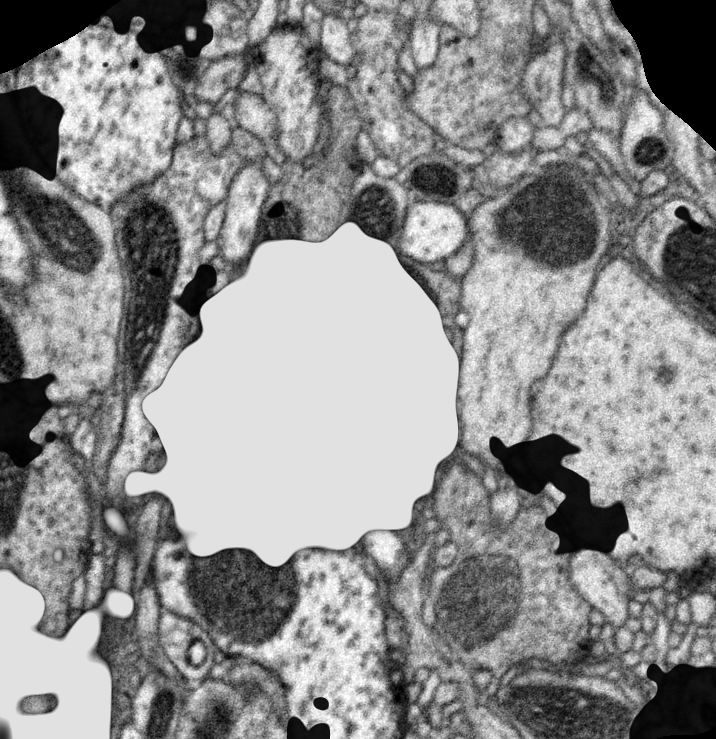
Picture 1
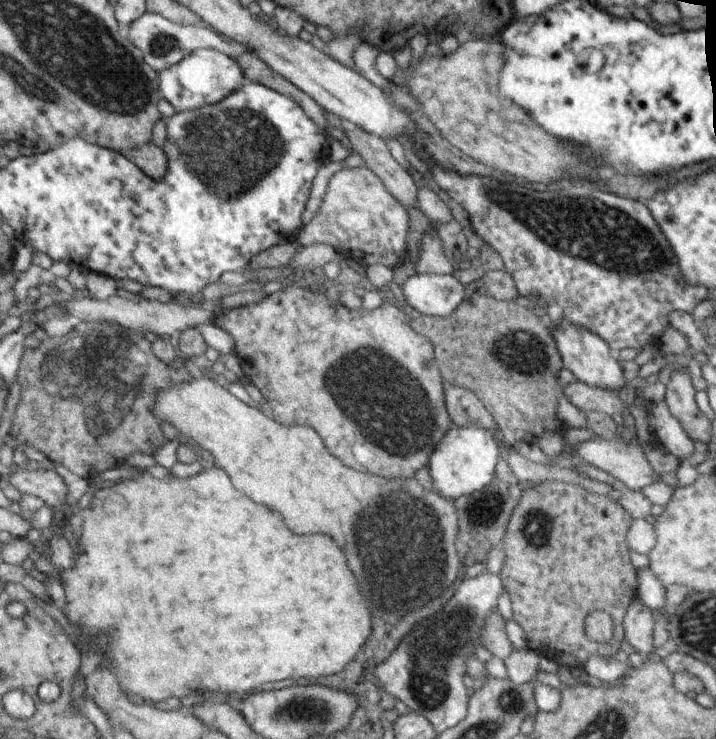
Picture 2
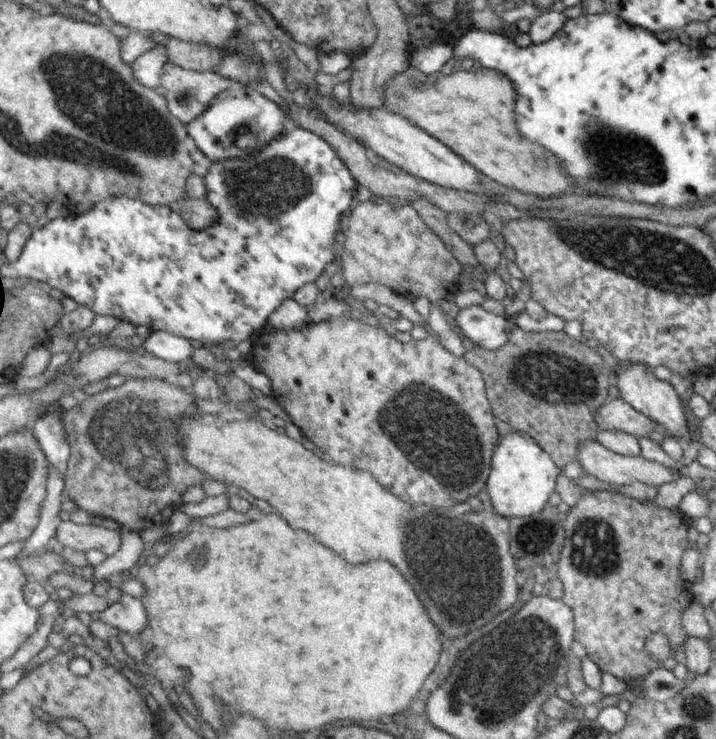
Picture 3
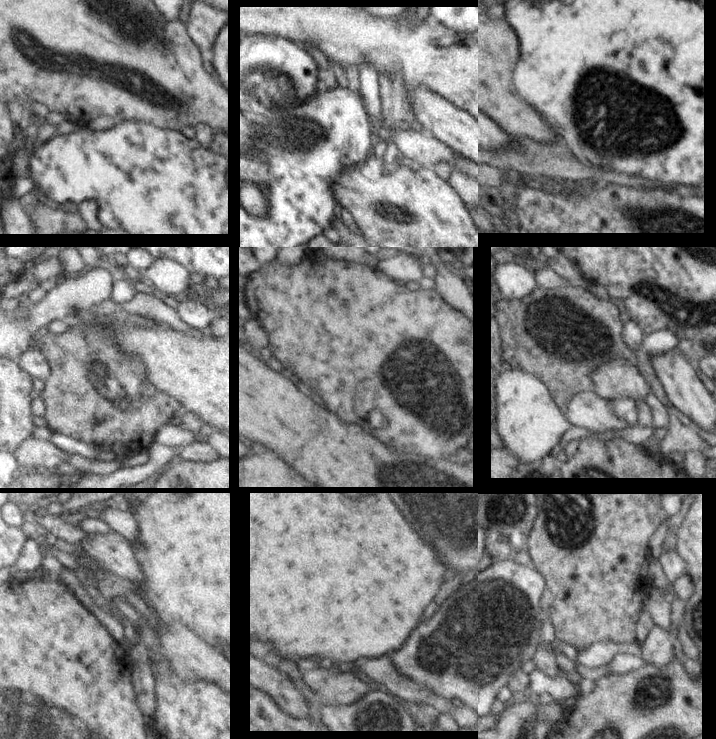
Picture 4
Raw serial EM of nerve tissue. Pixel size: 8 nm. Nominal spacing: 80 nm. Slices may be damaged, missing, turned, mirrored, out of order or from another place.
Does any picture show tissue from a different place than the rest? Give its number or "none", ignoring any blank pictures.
none

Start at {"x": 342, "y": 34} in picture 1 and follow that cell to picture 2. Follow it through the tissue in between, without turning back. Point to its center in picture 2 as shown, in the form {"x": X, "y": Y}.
{"x": 626, "y": 463}

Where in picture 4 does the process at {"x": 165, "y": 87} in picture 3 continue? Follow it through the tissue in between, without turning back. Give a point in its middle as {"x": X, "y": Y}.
{"x": 205, "y": 22}

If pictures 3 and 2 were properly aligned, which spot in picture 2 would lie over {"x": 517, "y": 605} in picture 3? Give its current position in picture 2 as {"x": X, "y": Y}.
{"x": 458, "y": 577}

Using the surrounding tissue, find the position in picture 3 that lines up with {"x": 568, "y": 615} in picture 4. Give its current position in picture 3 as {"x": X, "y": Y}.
{"x": 605, "y": 642}

